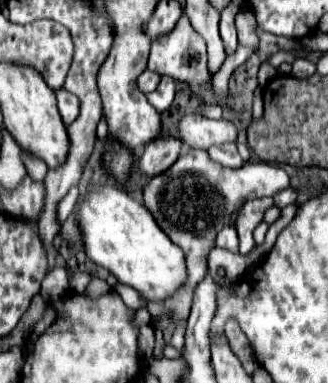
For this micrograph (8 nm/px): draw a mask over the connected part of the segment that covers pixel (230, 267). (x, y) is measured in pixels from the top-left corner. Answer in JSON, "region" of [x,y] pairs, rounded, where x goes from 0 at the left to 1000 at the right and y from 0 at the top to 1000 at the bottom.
{"region":[[[902,533],[872,538],[872,543],[860,548],[854,569],[817,595],[805,637],[774,642],[750,668],[738,668],[738,663],[707,663],[707,658],[689,658],[689,653],[646,653],[634,684],[640,684],[640,715],[652,721],[652,731],[659,731],[671,747],[683,747],[683,742],[695,742],[695,736],[726,736],[726,731],[762,705],[762,695],[774,695],[780,684],[793,684],[793,674],[817,663],[817,653],[829,648],[829,637],[835,637],[835,627],[841,627],[841,611],[896,569],[902,543],[909,543]]]}

